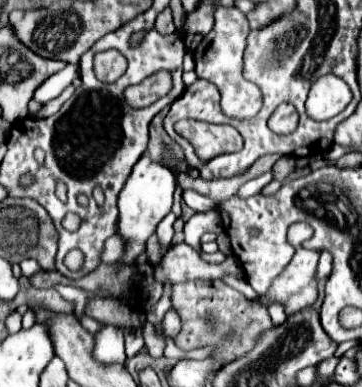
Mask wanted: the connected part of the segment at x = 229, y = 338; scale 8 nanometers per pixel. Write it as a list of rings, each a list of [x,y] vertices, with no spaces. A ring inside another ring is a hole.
[[[223,281],[175,283],[171,303],[179,311],[183,321],[183,329],[175,337],[177,347],[189,351],[213,345],[215,351],[211,353],[211,359],[221,361],[223,365],[249,353],[255,347],[257,339],[273,327],[265,307],[253,305],[243,293],[227,287]]]

